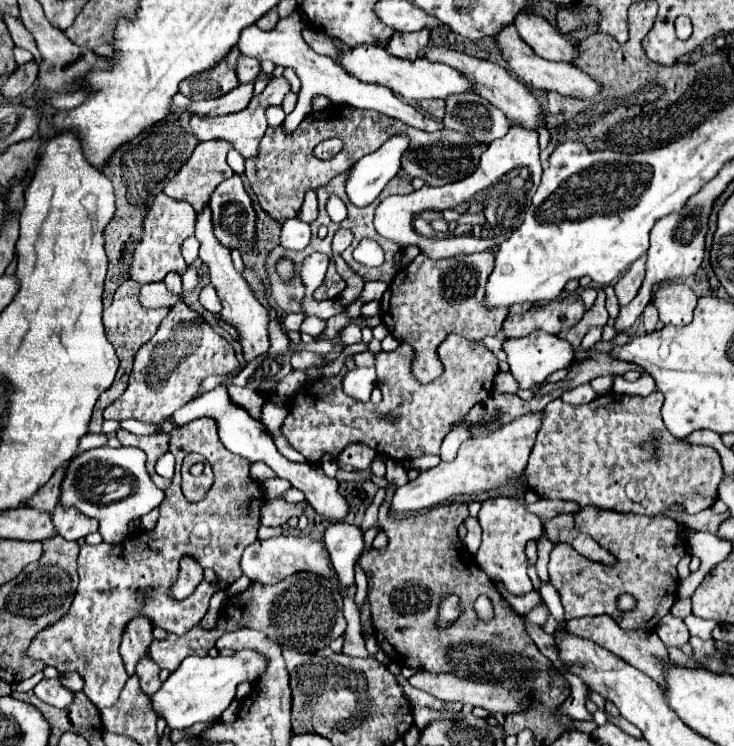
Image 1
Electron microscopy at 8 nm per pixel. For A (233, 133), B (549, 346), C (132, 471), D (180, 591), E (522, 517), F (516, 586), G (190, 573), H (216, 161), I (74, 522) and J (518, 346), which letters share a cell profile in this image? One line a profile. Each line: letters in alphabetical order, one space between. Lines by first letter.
A
B J
C
D G
E F
H
I

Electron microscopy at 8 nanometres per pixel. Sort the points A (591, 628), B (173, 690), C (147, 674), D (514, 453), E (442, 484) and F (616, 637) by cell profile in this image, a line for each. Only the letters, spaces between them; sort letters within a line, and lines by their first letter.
A F
B
C
D E

